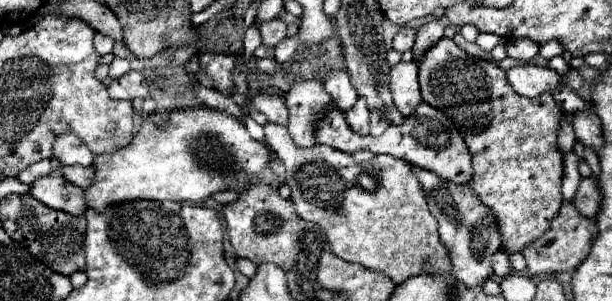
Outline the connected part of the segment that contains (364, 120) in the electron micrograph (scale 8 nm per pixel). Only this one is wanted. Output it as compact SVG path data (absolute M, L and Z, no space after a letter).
M359 97L357 103L345 113L345 119L351 125L351 129L355 129L357 133L361 133L361 135L369 133L369 109L367 109L367 103L363 101L363 97Z

